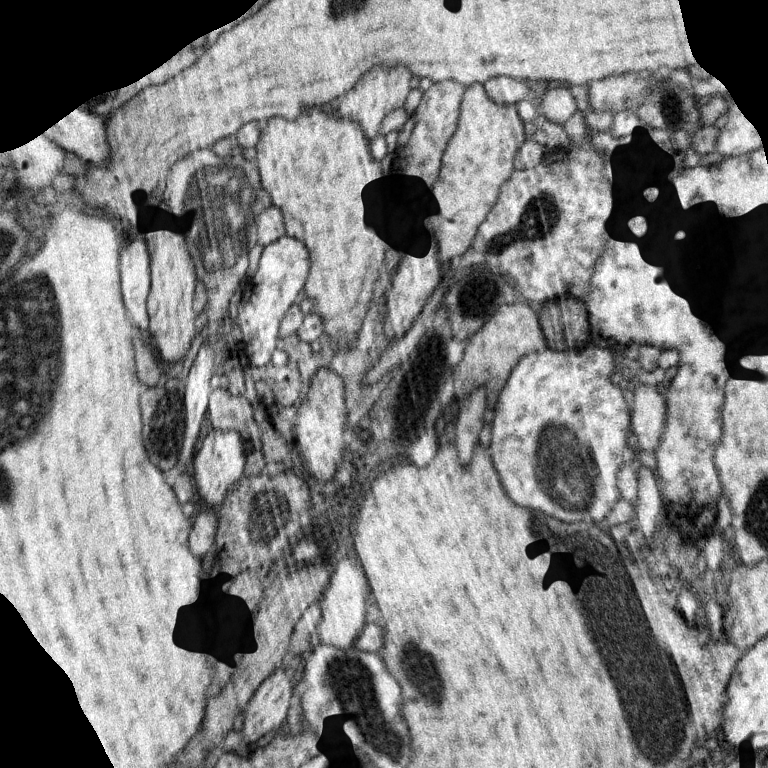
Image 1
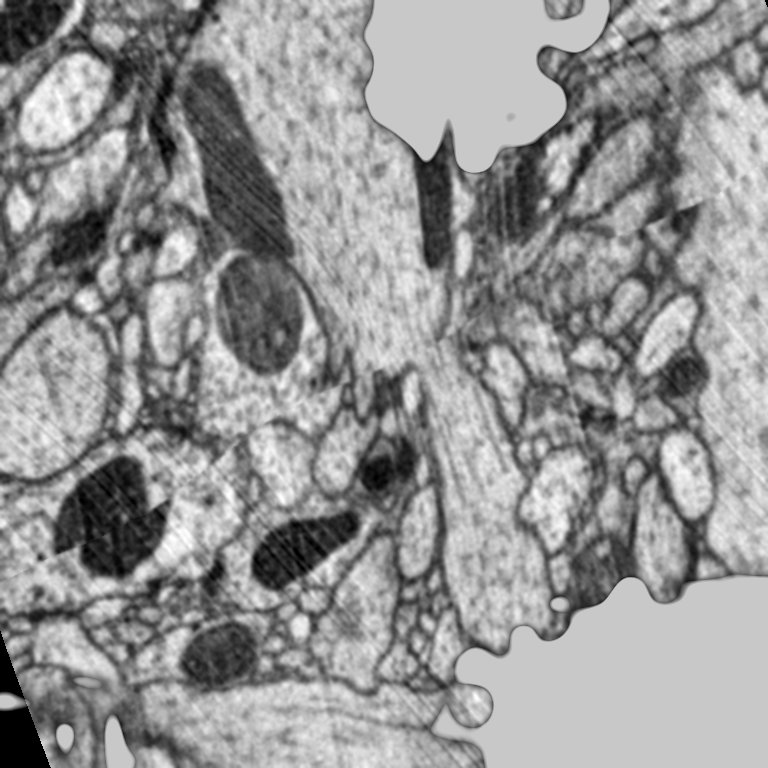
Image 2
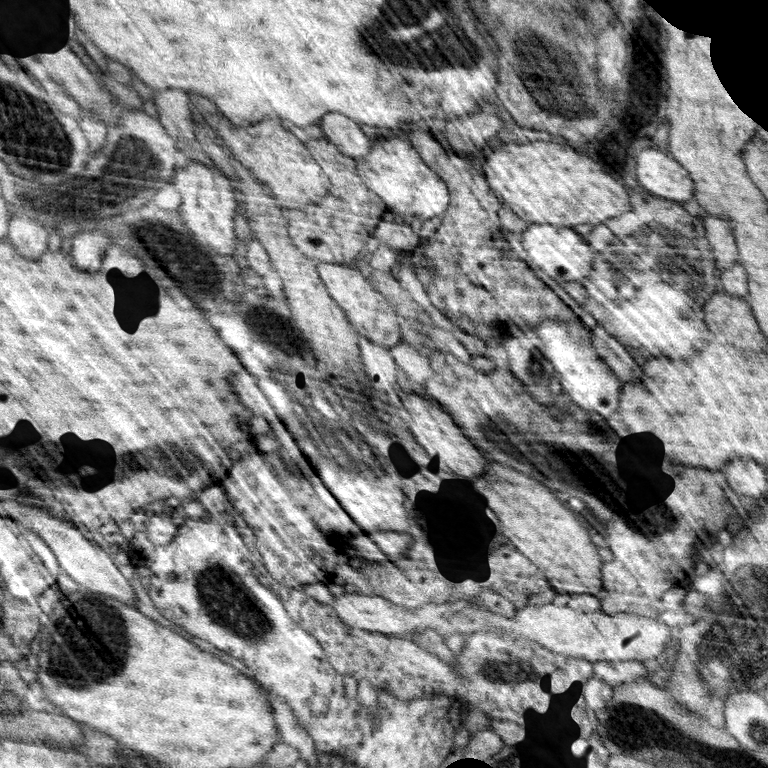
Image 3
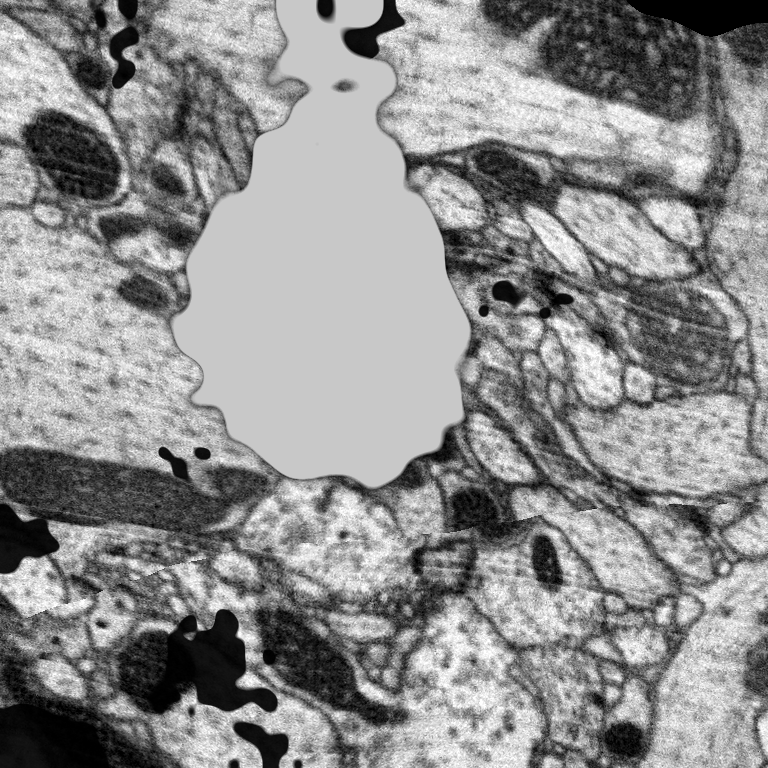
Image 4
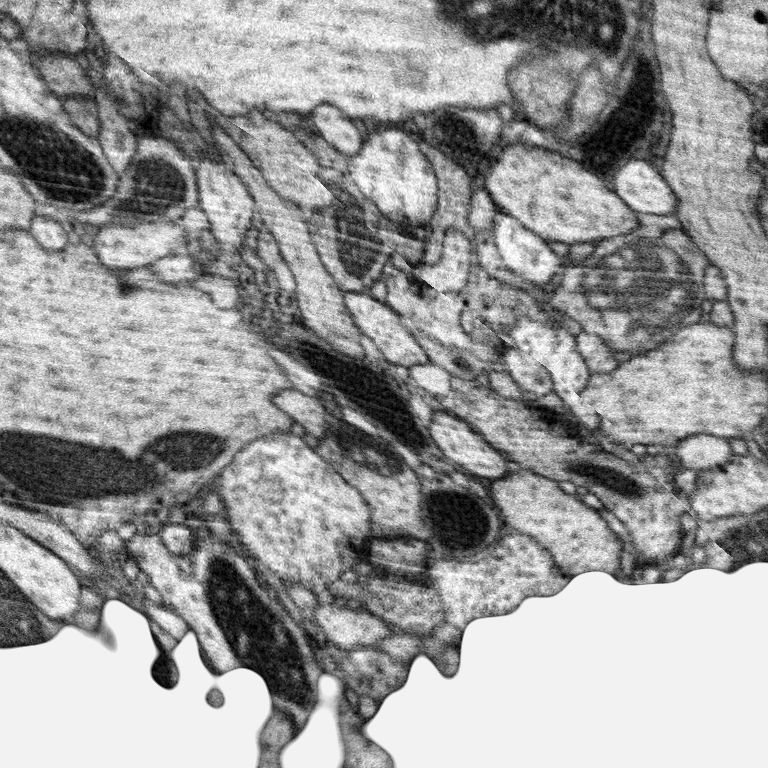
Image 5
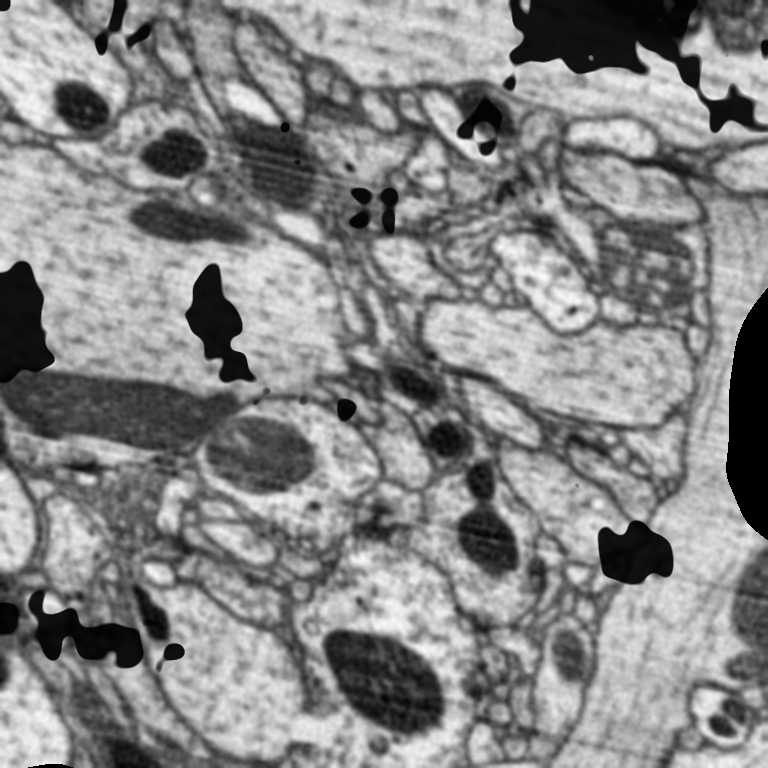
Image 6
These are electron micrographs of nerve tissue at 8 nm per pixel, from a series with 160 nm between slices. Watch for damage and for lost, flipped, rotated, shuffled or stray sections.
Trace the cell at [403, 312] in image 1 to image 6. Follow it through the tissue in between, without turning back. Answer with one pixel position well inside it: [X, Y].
[501, 416]

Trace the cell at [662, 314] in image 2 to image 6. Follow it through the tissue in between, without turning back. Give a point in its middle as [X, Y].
[446, 116]

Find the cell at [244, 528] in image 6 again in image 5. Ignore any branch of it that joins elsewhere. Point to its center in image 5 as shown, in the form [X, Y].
[343, 627]

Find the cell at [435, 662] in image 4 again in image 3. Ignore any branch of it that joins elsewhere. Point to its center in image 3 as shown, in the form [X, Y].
[201, 583]

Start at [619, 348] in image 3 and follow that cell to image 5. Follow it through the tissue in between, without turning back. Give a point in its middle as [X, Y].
[600, 361]

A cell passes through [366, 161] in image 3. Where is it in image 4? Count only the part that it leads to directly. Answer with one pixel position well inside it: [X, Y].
[445, 201]

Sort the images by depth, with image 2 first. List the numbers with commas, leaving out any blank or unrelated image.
2, 6, 1, 4, 5, 3

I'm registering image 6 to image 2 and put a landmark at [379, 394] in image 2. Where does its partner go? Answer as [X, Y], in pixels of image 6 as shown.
[386, 397]

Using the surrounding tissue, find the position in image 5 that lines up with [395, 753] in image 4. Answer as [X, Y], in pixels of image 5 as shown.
[367, 759]

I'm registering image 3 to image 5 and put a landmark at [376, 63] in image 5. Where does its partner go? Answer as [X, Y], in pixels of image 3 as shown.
[394, 85]

